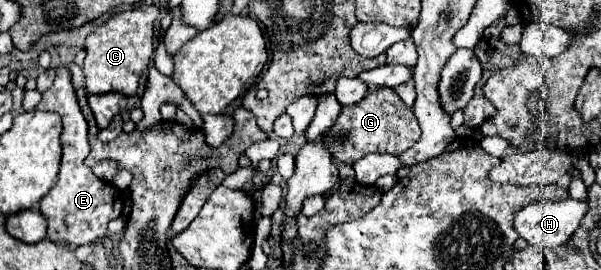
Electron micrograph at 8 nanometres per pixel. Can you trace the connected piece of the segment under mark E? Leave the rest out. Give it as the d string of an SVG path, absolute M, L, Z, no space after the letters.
M67 67L57 69L57 77L53 87L43 93L41 103L37 105L41 111L55 111L63 119L63 159L59 169L59 179L55 187L43 197L41 213L47 217L47 237L55 243L79 247L93 241L101 241L107 237L107 225L111 219L117 219L123 209L123 195L115 185L107 185L107 181L99 179L87 165L83 165L85 157L89 155L89 141L87 141L87 121L79 109L77 95L71 83L71 73Z

